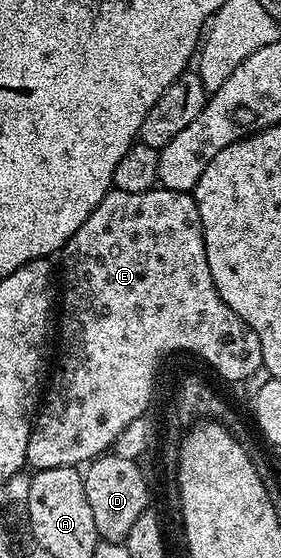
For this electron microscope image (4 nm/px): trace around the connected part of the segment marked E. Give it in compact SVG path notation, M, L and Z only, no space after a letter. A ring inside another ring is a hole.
M155 187L148 191L133 193L132 191L120 191L111 188L109 193L100 199L96 211L88 215L88 219L68 239L68 243L60 250L62 257L62 269L60 265L60 349L62 354L57 354L56 368L52 373L52 380L44 393L44 400L40 405L40 412L33 418L30 438L28 439L28 451L26 452L26 465L31 470L51 469L52 467L85 466L96 457L103 456L107 451L113 450L114 440L120 436L134 419L147 416L150 400L154 397L154 388L158 385L158 372L162 369L166 357L173 353L195 353L203 357L220 376L226 381L249 382L250 376L257 369L263 368L262 348L257 339L248 338L248 330L242 320L220 299L220 295L214 286L212 271L208 271L208 255L204 247L204 235L200 223L200 211L198 204L194 202L190 193L181 193L171 189Z

